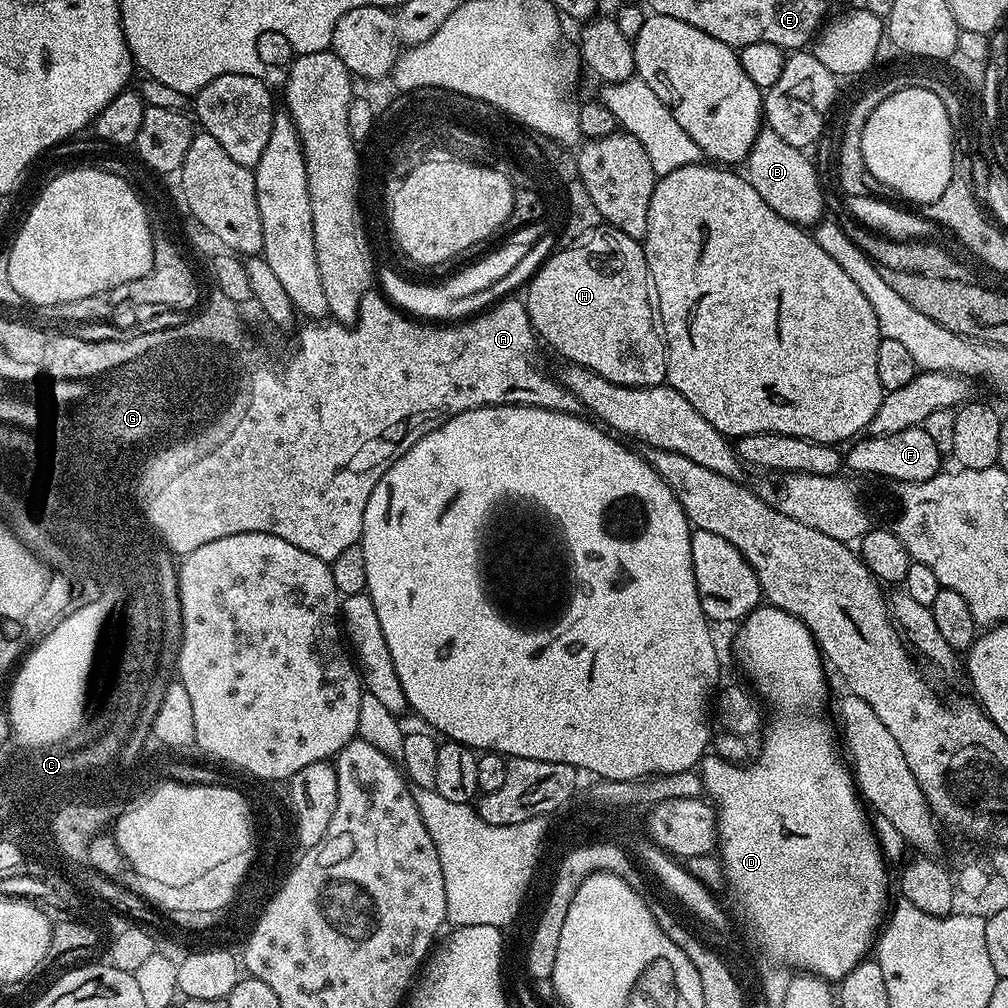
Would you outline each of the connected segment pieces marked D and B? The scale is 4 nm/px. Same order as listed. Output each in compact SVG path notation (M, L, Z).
M771 606L756 608L739 621L736 630L736 656L740 659L741 666L752 675L753 682L772 696L774 702L772 708L776 713L772 716L772 725L768 729L766 729L767 727L763 729L764 745L761 746L760 753L758 751L755 753L751 762L732 763L715 754L708 754L698 765L707 799L711 801L716 810L718 859L724 868L724 883L727 891L729 893L732 891L732 896L736 899L736 904L740 907L745 922L748 923L750 933L758 938L766 938L768 949L772 952L786 954L790 961L790 969L803 970L805 973L819 976L827 982L839 982L845 976L849 976L873 951L878 933L885 923L885 912L889 907L888 872L884 869L886 859L880 851L880 844L873 825L870 823L870 818L868 822L868 816L864 813L866 804L857 789L851 767L846 763L837 743L835 746L833 740L812 720L807 710L828 692L827 686L824 685L826 661L820 654L820 647L816 645L816 639L812 637L812 631L798 618L794 618L794 614L786 614L786 610Z
M765 127L758 134L746 161L747 178L754 190L762 194L762 202L766 202L774 214L801 226L819 224L826 212L826 192L820 189L820 176L808 155L805 149L782 142L772 128Z

